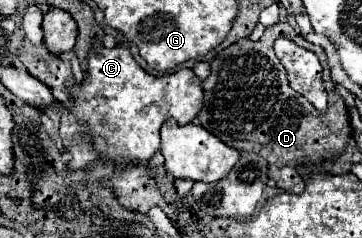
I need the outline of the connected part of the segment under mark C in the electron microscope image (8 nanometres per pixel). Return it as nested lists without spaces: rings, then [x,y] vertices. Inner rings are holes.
[[[122,44],[114,48],[92,48],[88,52],[88,70],[82,82],[68,80],[66,90],[72,96],[70,106],[62,106],[60,138],[70,152],[70,168],[82,170],[98,158],[112,160],[114,164],[134,164],[150,160],[160,148],[160,126],[168,118],[176,118],[178,124],[192,122],[202,104],[202,82],[190,68],[180,68],[174,74],[152,76],[148,74]],[[90,138],[102,138],[106,152],[92,148]]]

